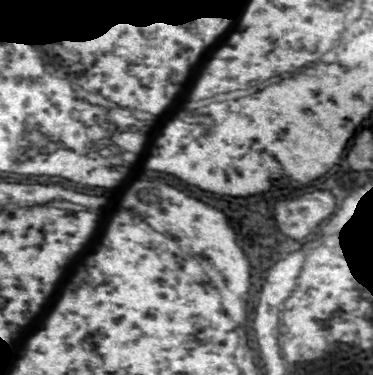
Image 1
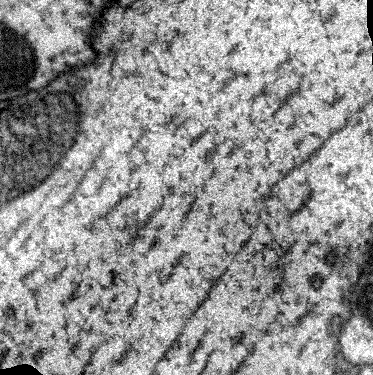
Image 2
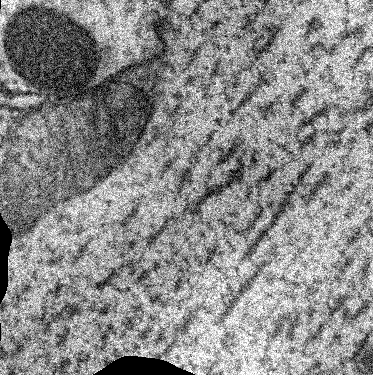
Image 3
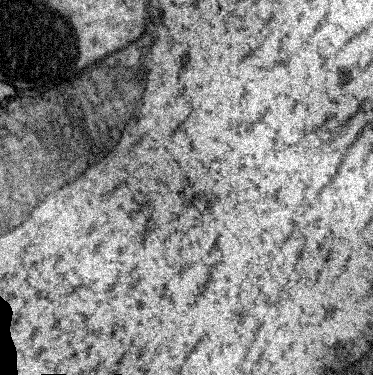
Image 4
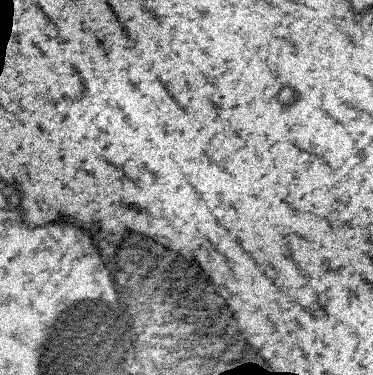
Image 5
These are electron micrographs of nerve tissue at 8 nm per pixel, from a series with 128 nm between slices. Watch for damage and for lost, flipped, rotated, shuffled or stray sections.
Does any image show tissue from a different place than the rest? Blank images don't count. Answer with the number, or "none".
1

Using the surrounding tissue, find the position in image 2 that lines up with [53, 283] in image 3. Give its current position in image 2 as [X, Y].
[3, 290]

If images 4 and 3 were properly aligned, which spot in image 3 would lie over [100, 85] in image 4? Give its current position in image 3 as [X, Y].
[120, 100]

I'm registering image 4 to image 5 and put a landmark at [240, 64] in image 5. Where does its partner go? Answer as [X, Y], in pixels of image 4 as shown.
[323, 178]

